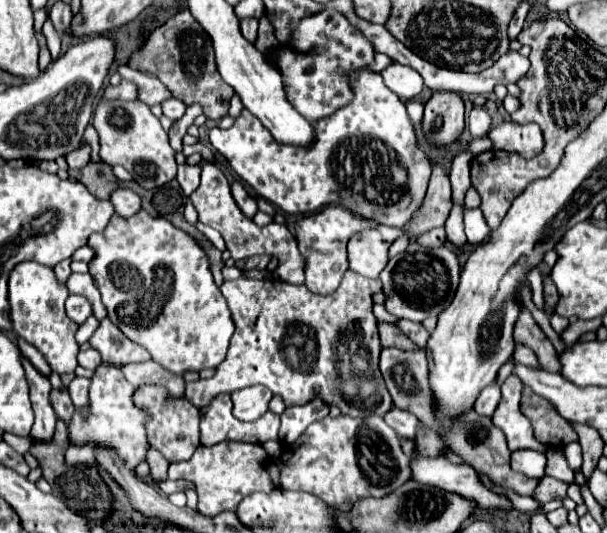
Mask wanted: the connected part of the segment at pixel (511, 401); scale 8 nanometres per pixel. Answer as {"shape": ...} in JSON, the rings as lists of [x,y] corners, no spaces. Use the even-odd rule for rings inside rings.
{"shape":[[[510,375],[502,383],[502,399],[492,415],[492,423],[504,431],[510,451],[514,449],[533,449],[545,452],[546,446],[533,435],[530,419],[520,411],[520,389],[522,381],[516,375]]]}

